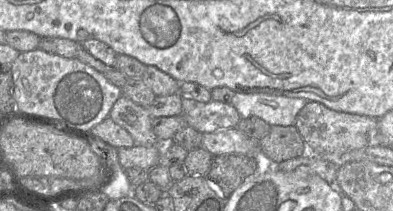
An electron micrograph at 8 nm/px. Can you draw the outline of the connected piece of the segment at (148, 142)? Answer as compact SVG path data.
M120 96L112 106L109 118L132 136L136 146L152 146L159 143L152 128L152 117L146 107L138 105L130 98Z

